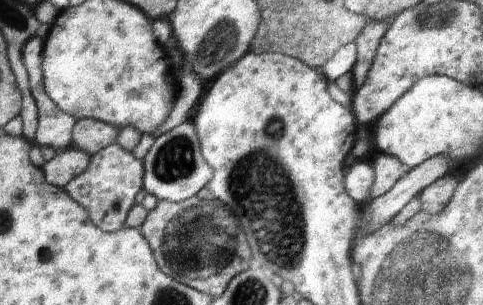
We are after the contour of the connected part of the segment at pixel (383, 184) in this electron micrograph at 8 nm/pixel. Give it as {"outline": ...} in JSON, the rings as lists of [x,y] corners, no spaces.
{"outline":[[[383,152],[375,158],[372,166],[375,172],[375,182],[373,183],[373,188],[371,188],[373,199],[389,192],[410,171],[410,168],[403,164],[399,158],[393,155],[386,155]]]}

